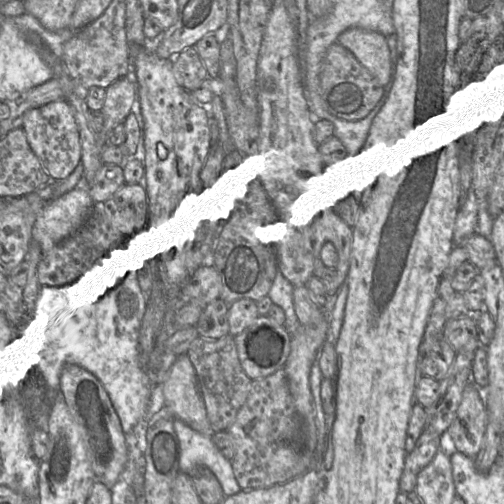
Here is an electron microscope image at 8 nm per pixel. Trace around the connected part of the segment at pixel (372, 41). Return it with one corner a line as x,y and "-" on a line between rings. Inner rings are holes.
362,28
345,31
337,40
358,63
370,74
376,84
383,90
386,101
392,88
392,60
387,40
378,32

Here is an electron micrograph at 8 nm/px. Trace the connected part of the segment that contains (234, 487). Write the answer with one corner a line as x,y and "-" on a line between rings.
174,417
173,426
179,441
179,471
189,474
196,466
206,466
216,476
225,496
240,492
231,461
226,459
211,439
179,418

